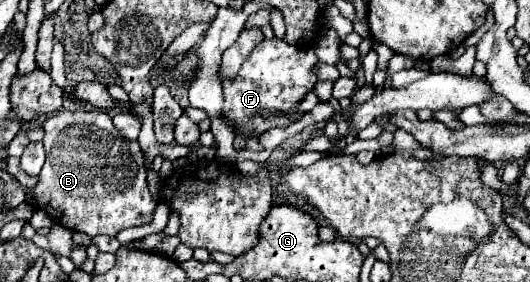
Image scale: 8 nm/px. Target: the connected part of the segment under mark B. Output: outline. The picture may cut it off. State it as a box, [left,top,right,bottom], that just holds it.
[35,109,155,237]

